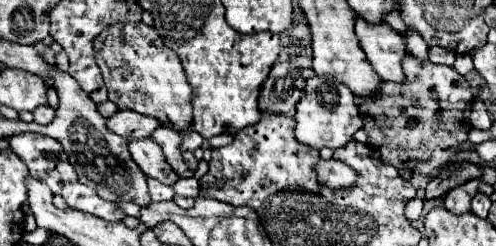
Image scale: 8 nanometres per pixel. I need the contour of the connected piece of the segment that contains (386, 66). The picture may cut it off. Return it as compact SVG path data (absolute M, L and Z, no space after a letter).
M356 16L356 36L360 46L372 64L374 72L382 80L402 82L402 56L406 52L402 36L392 30L388 24L366 24L360 16Z

